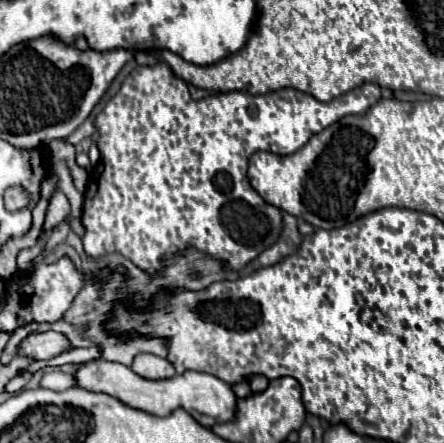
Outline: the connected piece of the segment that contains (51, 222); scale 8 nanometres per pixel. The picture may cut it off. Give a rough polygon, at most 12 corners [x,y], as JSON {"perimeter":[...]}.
{"perimeter":[[60,189],[50,197],[44,229],[54,229],[70,213]]}

